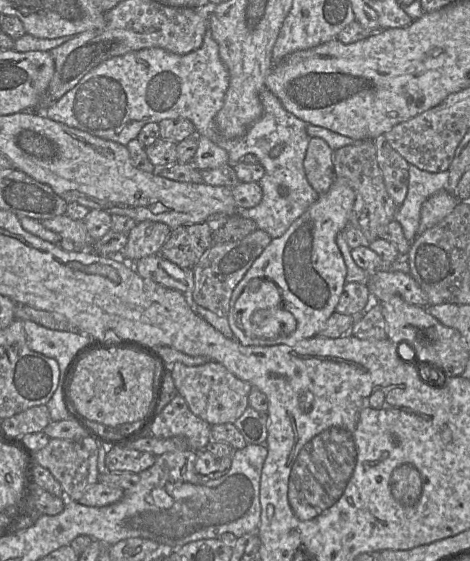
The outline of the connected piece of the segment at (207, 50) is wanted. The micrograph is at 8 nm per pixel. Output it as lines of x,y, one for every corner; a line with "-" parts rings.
208,22
208,29
205,33
202,46
199,49
191,51
187,54
180,55
180,54
175,54
175,53
169,52
162,48
153,47
153,48
144,48
144,49
137,50
137,51
131,51
131,52
128,52
128,53
120,55
120,56
112,57
112,58
107,59
104,62
100,63
92,70
90,70
78,82
78,84
76,84
75,87
73,87
70,91
68,91
66,94
64,94
59,100
57,100
55,103
53,103
51,106
49,106
48,108
46,108
46,110
43,110
43,111
45,112
46,117
48,117
54,121
57,121
57,122
66,124
67,126
88,132
94,136
120,143
124,146
127,145
131,140
137,139
138,134
141,131
141,129
148,123
153,123
153,122
159,123
164,119
185,118
185,119
190,120
193,123
193,125
196,128
196,135
198,137
202,137
202,136
206,137
209,140
211,140
213,143
215,143
217,146
219,146
227,151
228,158
229,158
228,164
230,166
234,167
237,163
241,162
241,159
247,154
255,155
258,159
258,163
263,166
264,151
266,149
270,149
270,151
271,151
276,145
267,145
265,148
263,148
263,146
262,146
262,148
260,148
260,150
257,150
256,146
255,146
257,143
254,143
254,138
260,132
257,132
256,129
252,130
254,123
251,125
251,127
248,129
248,131
246,132
246,134
244,136
239,137
239,138
234,138
234,139
228,139
228,138
224,137
219,132
219,130
216,126
215,117
223,106
224,97
225,97
226,91
228,89
228,86
229,86
229,72
228,72
226,66
224,65
223,61
220,58
219,47
218,47
217,42
213,39
213,37
211,35
211,31
209,33
209,22

